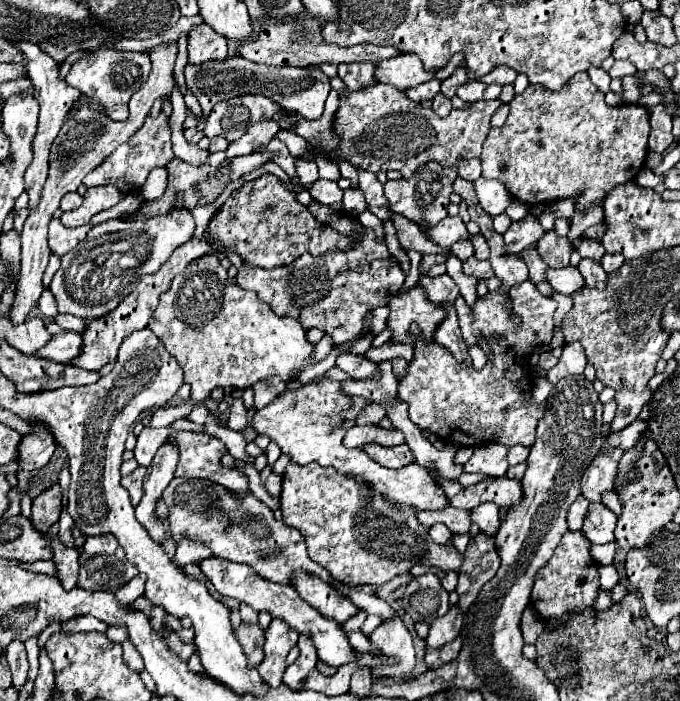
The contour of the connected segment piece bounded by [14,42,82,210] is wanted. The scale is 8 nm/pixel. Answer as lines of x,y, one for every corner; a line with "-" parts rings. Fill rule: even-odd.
14,42
14,46
18,46
18,50
22,50
22,54
26,54
26,70
28,70
28,78
32,80
36,92
34,98
40,104
40,120
38,120
38,130
32,142
32,150
34,150
34,158
26,170
26,192
30,196
28,202
28,210
34,210
34,206
38,206
38,198
42,198
42,182
46,182
46,174
48,174
48,152
50,152
50,144
56,138
58,130
62,128
62,124
66,122
72,106
76,106
76,102
82,98
80,90
68,86
64,80
58,78
58,66
56,62
40,48
28,42

